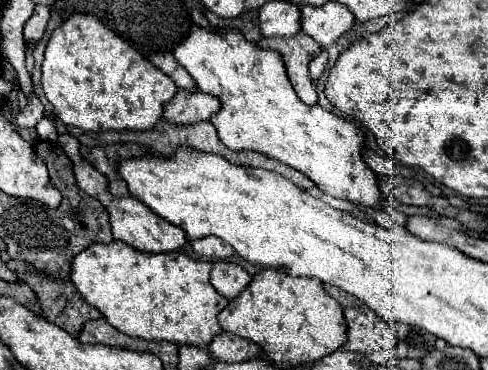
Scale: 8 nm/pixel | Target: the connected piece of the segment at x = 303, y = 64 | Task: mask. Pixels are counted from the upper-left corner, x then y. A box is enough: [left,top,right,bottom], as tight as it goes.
[259,32,321,104]

